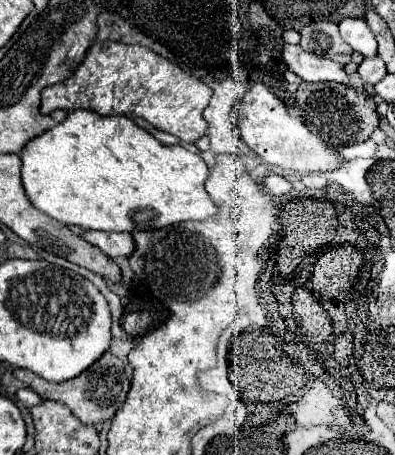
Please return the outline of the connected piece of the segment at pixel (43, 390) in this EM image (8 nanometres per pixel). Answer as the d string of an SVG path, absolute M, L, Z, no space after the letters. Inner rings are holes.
M109 351L97 363L93 363L87 371L83 371L83 375L79 375L79 377L75 377L71 381L51 383L51 381L45 381L45 379L37 377L35 373L23 371L23 369L21 369L21 381L27 387L31 387L33 391L37 391L41 397L65 403L73 411L73 415L77 419L89 419L91 425L95 425L99 421L113 419L117 409L125 403L125 397L127 397L127 391L129 391L129 379L125 375L121 359L117 359Z

